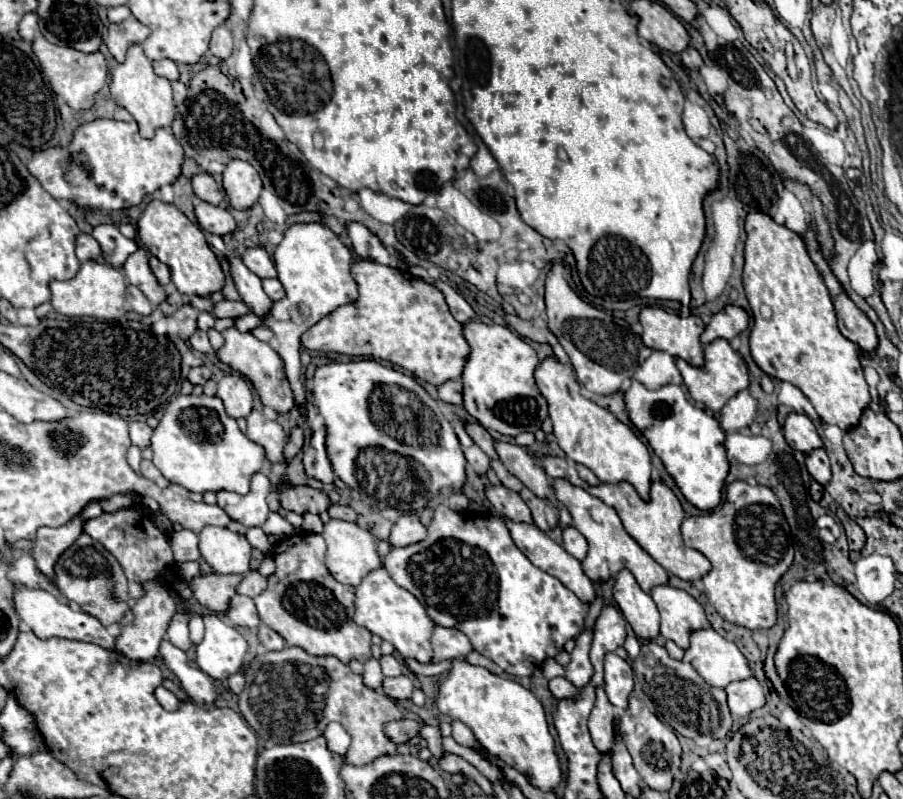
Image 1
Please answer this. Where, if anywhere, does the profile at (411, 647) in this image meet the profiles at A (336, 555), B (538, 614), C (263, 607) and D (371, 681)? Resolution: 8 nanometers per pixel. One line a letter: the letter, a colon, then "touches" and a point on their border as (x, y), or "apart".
A: touches (367, 574)
B: touches (411, 593)
C: touches (354, 613)
D: apart

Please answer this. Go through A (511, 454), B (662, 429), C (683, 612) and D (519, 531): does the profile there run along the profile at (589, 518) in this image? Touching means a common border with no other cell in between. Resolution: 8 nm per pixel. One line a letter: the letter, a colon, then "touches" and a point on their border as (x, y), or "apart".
A: touches (550, 486)
B: apart
C: touches (657, 585)
D: touches (586, 574)

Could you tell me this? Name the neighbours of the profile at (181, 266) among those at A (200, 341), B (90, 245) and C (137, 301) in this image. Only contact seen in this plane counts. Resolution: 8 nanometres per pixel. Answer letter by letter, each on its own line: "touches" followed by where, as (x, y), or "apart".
A: apart
B: apart
C: apart

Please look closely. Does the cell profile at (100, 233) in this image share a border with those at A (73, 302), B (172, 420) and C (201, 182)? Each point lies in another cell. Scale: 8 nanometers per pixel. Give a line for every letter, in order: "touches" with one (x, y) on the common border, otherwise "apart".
A: touches (111, 266)
B: apart
C: apart

